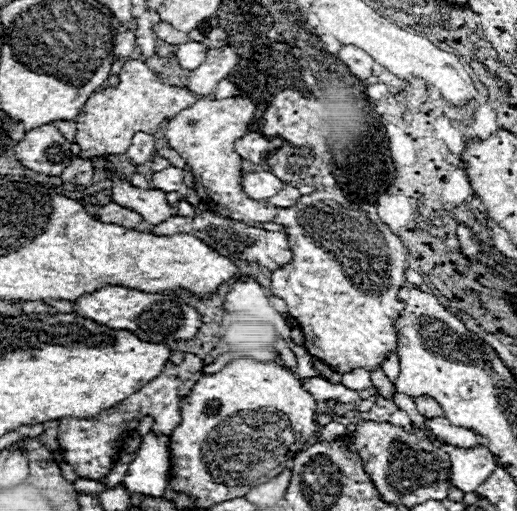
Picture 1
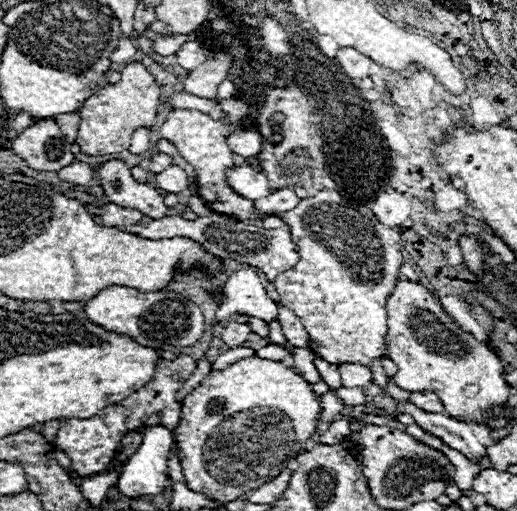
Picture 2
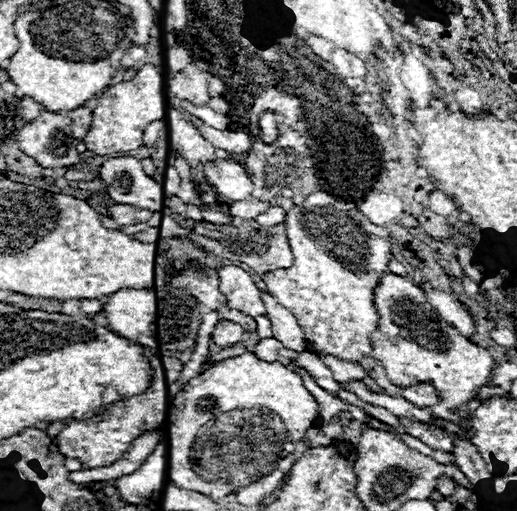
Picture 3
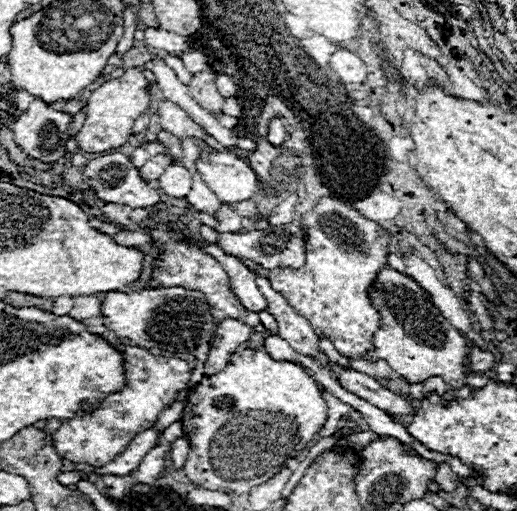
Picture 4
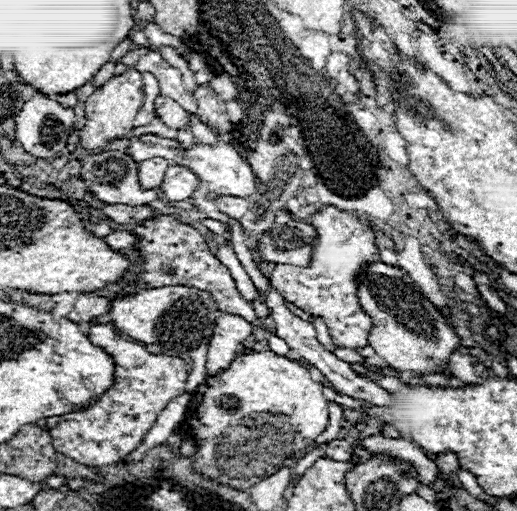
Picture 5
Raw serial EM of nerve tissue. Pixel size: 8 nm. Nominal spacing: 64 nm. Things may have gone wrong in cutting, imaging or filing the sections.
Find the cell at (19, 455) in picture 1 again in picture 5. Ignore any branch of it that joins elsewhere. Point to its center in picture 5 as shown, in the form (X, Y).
(5, 491)

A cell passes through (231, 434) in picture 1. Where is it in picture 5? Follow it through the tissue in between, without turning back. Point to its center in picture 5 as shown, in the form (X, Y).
(245, 418)

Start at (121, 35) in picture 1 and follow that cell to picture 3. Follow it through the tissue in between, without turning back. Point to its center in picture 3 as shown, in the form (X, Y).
(136, 53)

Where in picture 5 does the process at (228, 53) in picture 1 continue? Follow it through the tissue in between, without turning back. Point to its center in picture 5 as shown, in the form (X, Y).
(210, 107)

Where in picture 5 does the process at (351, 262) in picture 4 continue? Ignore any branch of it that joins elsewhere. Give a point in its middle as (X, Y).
(326, 289)

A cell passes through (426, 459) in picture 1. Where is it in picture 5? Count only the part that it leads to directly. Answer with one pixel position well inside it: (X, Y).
(378, 486)

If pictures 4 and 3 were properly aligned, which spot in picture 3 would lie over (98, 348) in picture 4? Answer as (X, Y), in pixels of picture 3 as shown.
(107, 348)

